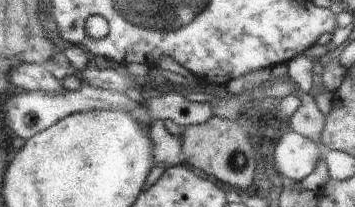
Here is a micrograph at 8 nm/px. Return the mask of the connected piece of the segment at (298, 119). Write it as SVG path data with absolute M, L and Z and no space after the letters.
M295 86L295 90L291 94L300 99L301 105L290 117L289 126L291 126L295 134L301 134L303 138L313 140L317 146L322 146L320 138L326 116L321 113L309 92L301 92Z

